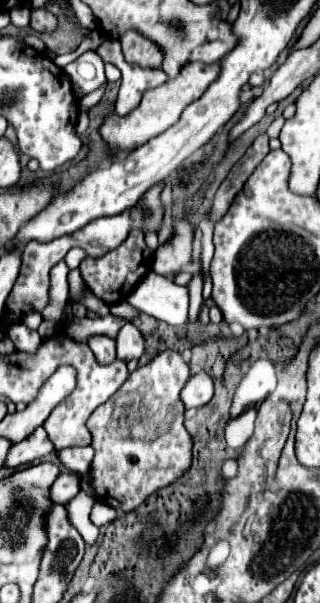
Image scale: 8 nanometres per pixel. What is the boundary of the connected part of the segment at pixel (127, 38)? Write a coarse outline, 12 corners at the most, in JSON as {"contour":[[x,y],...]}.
{"contour":[[127,31],[121,47],[127,63],[161,69],[161,49]]}

